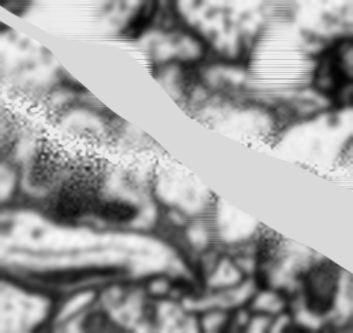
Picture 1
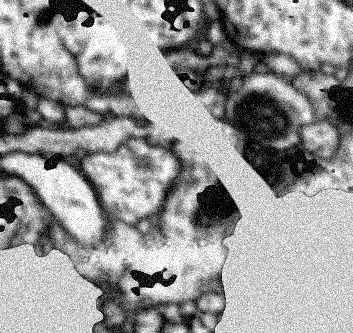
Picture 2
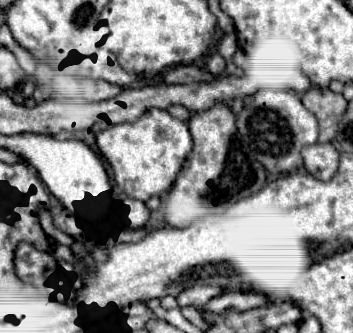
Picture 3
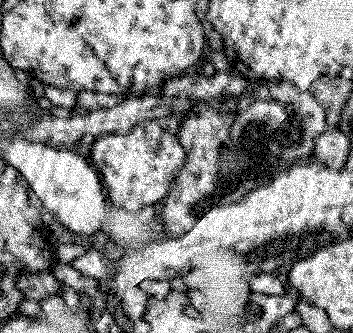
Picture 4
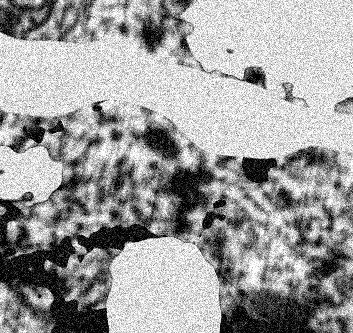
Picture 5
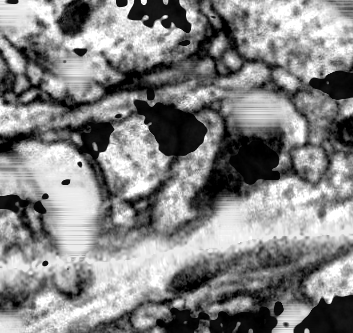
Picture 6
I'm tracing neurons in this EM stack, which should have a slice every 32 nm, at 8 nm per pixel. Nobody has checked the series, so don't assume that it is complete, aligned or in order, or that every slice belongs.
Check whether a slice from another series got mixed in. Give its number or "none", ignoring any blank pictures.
5

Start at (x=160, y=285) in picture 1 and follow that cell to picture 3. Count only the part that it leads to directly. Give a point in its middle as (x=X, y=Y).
(x=199, y=297)

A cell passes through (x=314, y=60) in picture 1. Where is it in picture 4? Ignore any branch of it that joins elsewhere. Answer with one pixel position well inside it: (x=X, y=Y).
(x=58, y=98)

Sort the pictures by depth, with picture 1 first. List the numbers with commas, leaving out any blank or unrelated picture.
1, 4, 2, 3, 6

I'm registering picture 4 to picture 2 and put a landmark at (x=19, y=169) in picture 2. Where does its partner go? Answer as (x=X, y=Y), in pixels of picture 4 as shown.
(x=17, y=162)

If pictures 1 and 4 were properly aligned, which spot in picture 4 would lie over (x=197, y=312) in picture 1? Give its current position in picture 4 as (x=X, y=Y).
(x=145, y=289)

